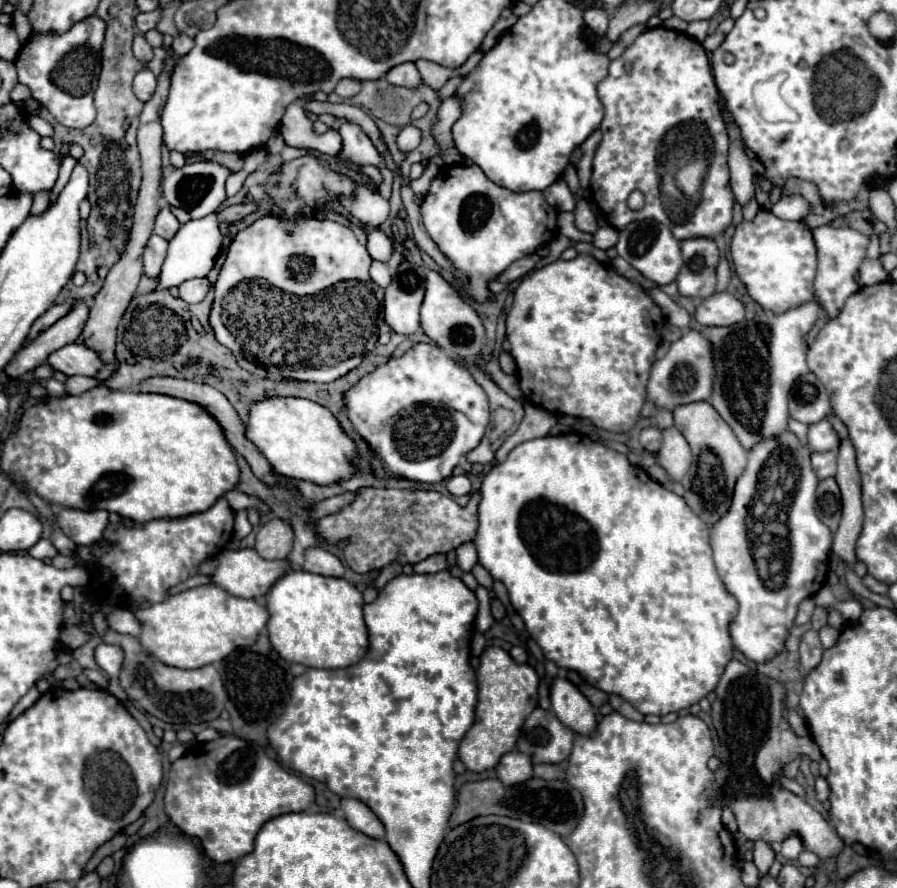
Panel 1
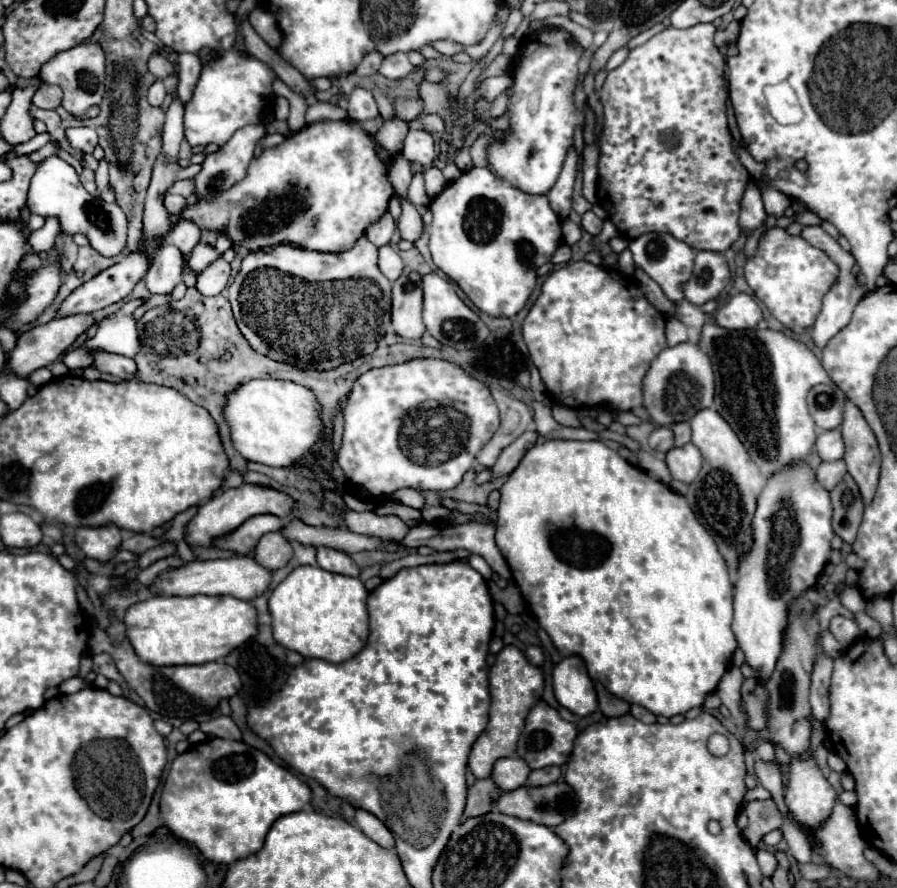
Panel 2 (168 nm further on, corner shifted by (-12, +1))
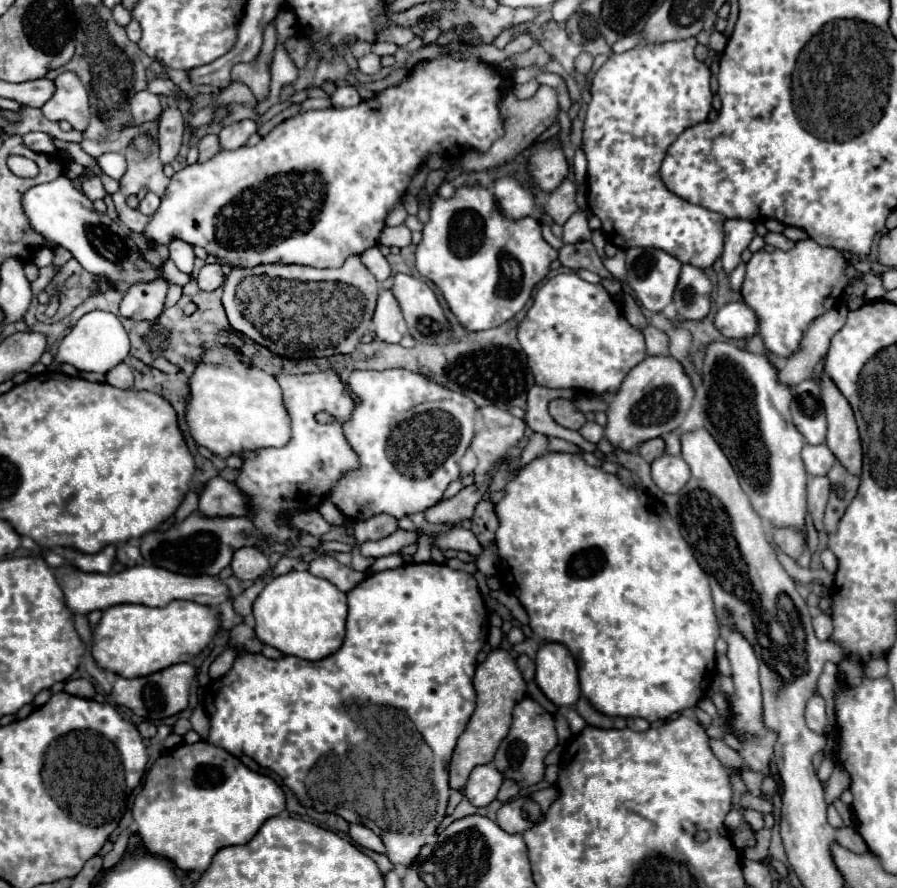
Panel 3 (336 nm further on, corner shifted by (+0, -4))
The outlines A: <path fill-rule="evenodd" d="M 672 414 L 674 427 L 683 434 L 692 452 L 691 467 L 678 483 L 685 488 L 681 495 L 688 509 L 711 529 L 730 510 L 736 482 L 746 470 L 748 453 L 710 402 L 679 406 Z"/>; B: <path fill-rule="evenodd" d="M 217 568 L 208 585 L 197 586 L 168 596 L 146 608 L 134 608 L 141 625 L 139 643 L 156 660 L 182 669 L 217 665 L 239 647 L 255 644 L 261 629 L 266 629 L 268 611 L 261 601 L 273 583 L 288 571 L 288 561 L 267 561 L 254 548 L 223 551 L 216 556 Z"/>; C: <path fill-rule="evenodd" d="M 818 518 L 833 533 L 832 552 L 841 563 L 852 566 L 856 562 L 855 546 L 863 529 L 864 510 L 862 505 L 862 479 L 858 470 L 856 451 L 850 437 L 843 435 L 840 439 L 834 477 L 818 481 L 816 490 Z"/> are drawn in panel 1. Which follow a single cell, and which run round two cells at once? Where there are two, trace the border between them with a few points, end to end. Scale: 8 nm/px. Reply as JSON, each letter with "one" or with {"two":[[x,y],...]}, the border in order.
{"A":"one","B":{"two":[[209,584],[216,585],[236,597],[257,598],[260,600]]},"C":{"two":[[834,477],[841,498],[841,516],[834,533]]}}

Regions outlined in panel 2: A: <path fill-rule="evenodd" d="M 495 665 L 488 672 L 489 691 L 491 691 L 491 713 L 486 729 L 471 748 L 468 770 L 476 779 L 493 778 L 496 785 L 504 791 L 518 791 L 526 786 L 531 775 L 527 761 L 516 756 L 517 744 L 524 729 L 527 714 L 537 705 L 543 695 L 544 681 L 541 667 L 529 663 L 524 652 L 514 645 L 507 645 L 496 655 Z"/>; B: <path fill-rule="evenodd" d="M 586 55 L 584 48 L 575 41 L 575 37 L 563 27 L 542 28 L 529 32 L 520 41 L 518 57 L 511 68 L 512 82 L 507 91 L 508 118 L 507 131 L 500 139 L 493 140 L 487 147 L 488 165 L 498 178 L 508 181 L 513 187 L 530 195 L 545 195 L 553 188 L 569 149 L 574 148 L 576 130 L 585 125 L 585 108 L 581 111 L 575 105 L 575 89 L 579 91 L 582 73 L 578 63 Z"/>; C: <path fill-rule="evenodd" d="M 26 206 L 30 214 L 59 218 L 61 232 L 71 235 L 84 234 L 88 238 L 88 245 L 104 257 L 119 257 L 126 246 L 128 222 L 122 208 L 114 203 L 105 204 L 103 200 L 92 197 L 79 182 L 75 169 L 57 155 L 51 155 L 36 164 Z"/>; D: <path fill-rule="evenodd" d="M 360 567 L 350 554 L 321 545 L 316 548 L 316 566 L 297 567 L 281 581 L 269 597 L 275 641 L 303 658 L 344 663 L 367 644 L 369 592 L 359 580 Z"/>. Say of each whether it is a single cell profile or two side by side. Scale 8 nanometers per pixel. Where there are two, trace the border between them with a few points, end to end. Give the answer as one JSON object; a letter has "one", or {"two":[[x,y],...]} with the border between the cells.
{"A":{"two":[[515,756],[511,755],[500,758],[492,766],[490,776]]},"B":"one","C":"one","D":{"two":[[316,566],[318,565],[331,572],[357,578]]}}

